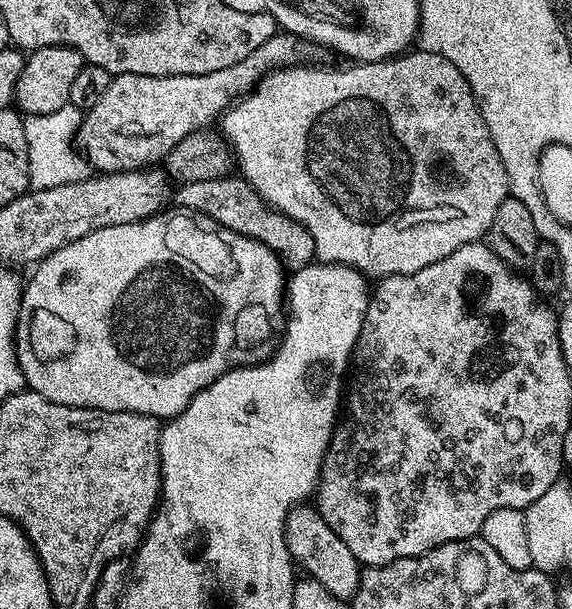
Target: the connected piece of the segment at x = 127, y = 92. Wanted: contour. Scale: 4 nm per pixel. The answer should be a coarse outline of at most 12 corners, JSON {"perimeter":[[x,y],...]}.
{"perimeter":[[275,34],[212,74],[120,74],[84,116],[99,173],[165,157],[295,63]]}

